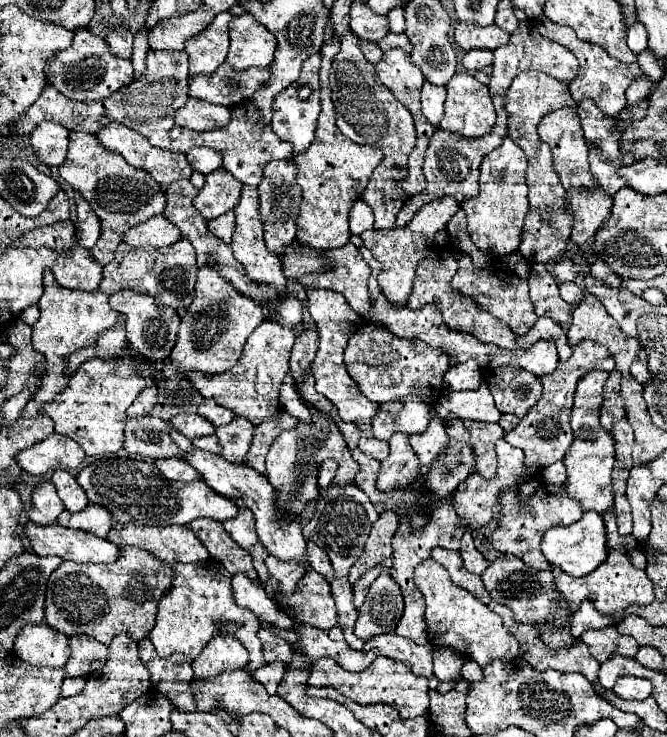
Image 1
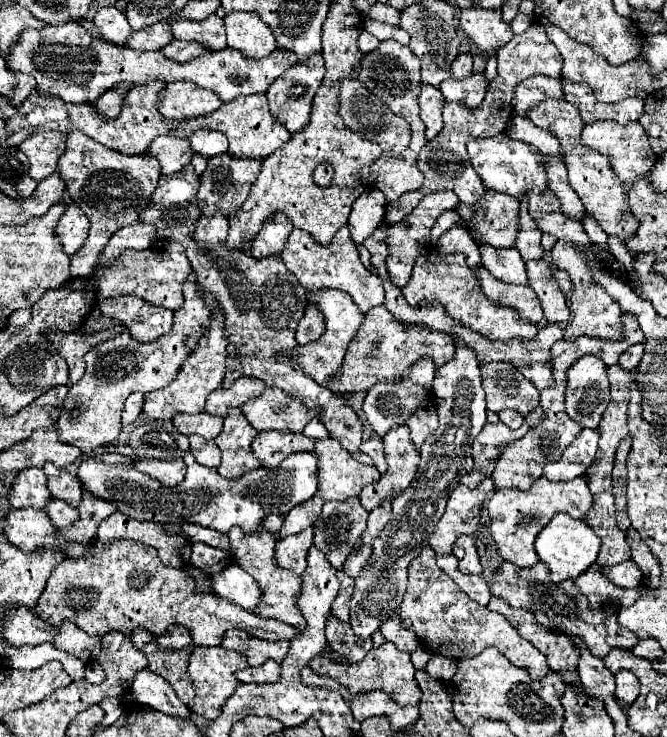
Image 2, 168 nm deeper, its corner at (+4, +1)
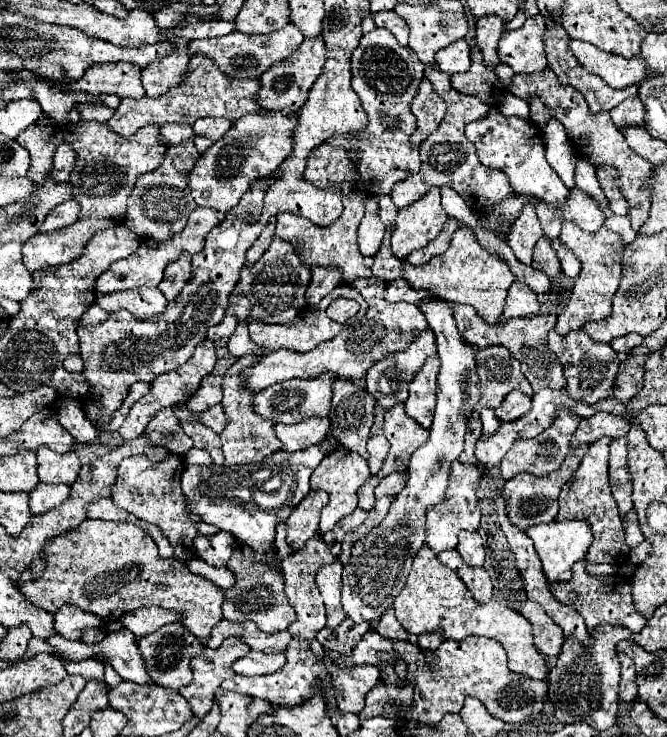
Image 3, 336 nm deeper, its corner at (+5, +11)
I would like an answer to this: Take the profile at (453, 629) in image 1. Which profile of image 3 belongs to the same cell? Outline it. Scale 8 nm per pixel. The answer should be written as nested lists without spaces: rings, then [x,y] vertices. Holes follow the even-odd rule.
[[[426,544],[416,552],[406,586],[394,598],[394,612],[398,622],[410,634],[440,630],[446,638],[454,638],[454,640],[464,640],[466,636],[494,638],[504,646],[508,654],[508,668],[512,672],[524,674],[534,680],[546,678],[544,658],[532,642],[530,622],[522,614],[510,610],[500,602],[478,604],[476,600],[472,600],[472,594],[458,578],[458,574],[448,566],[444,566]]]

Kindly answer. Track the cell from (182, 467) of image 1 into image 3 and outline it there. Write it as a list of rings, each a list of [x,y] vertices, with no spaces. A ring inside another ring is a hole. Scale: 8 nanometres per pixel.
[[[176,454],[168,456],[162,464],[154,466],[150,460],[146,460],[146,456],[130,456],[126,460],[120,462],[118,466],[118,474],[116,474],[116,482],[112,488],[112,500],[132,512],[134,516],[138,516],[140,520],[146,520],[150,524],[156,524],[164,536],[170,540],[172,548],[174,548],[174,560],[178,560],[180,564],[186,564],[186,560],[196,558],[196,548],[194,548],[194,538],[198,536],[196,526],[202,522],[200,516],[194,516],[192,512],[186,512],[186,500],[182,496],[182,488],[180,488],[180,476],[184,472],[184,460]]]

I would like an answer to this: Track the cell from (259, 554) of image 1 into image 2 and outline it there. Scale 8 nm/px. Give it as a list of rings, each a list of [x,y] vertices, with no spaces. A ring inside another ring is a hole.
[[[233,526],[229,530],[229,540],[231,540],[231,550],[233,556],[237,558],[235,562],[249,572],[251,576],[255,576],[255,580],[259,582],[261,590],[263,590],[263,600],[259,604],[259,608],[255,610],[255,614],[263,616],[263,618],[273,618],[273,620],[281,620],[285,624],[291,624],[295,628],[301,628],[307,624],[299,606],[297,606],[297,596],[301,590],[301,578],[297,574],[291,574],[283,568],[279,568],[275,564],[275,542],[273,536],[267,530],[257,530],[255,534],[243,534],[243,530],[239,530],[239,526]]]

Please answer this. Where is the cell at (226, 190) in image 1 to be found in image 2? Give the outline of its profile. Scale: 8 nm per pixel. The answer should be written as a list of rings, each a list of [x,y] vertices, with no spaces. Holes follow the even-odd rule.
[[[219,154],[219,158],[211,158],[205,174],[201,176],[201,186],[199,186],[199,192],[197,192],[199,210],[207,216],[217,214],[217,212],[229,216],[235,210],[239,210],[239,206],[247,200],[249,188],[255,182],[259,170],[261,170],[261,162],[237,160],[237,158],[231,158],[229,154]]]

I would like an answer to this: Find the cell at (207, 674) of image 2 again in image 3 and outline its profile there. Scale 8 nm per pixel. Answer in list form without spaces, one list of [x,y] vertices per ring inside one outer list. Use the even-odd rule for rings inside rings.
[[[228,638],[226,646],[220,646],[216,650],[204,648],[204,652],[192,660],[192,672],[194,678],[188,686],[180,688],[178,692],[188,700],[192,714],[202,718],[212,708],[212,696],[220,688],[222,680],[234,676],[232,662],[246,656],[250,652],[250,646],[244,644],[238,638]]]

